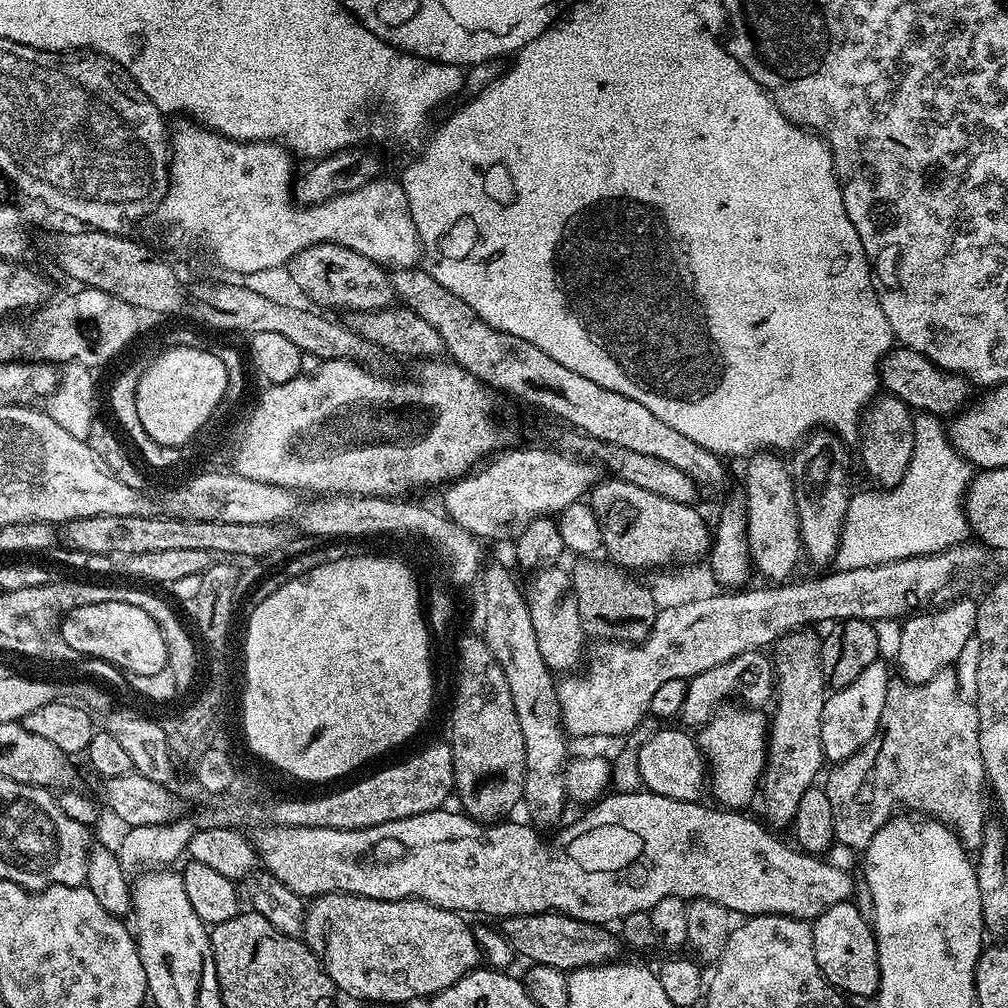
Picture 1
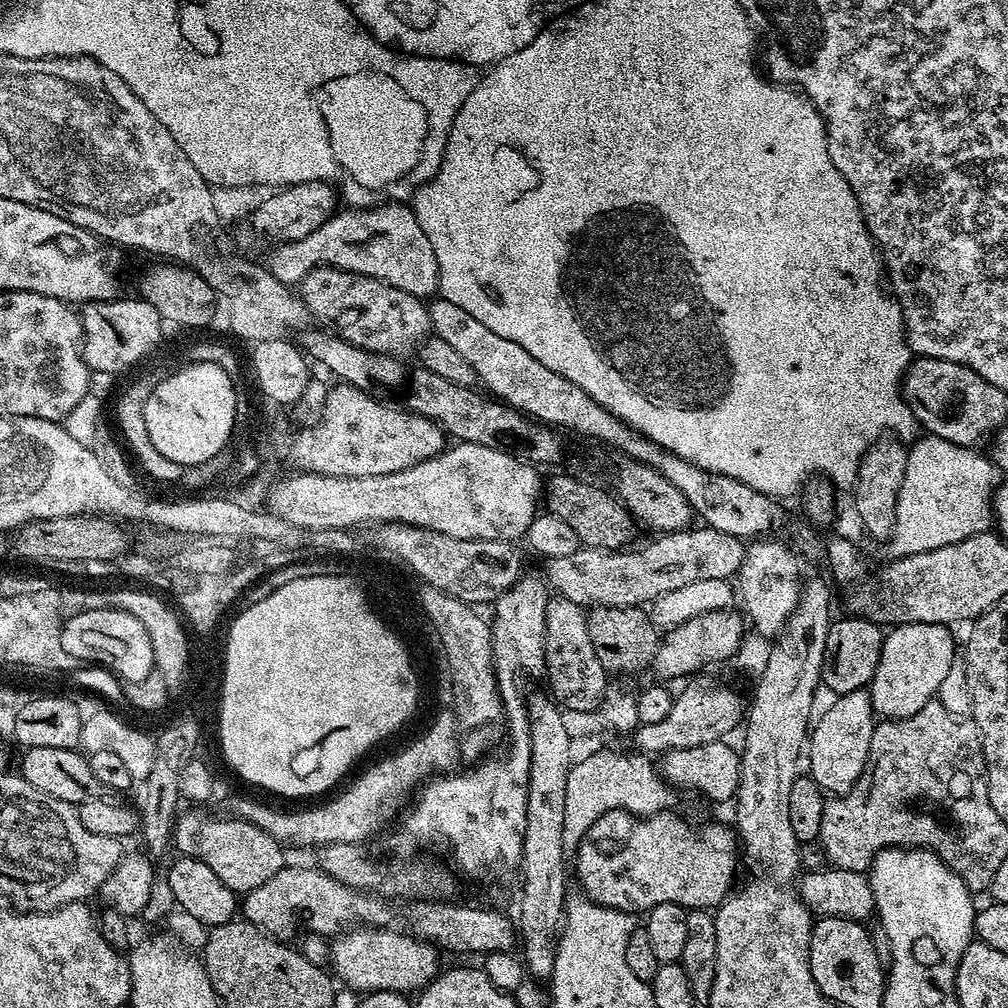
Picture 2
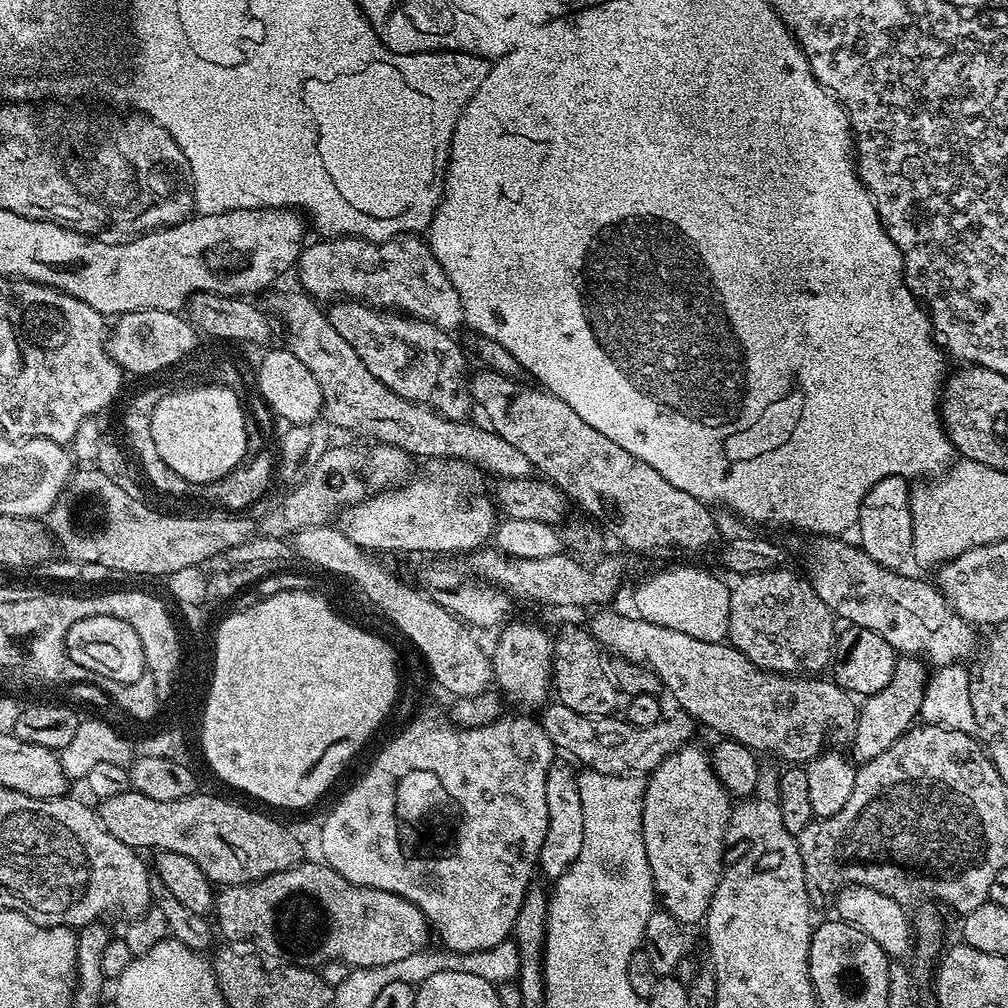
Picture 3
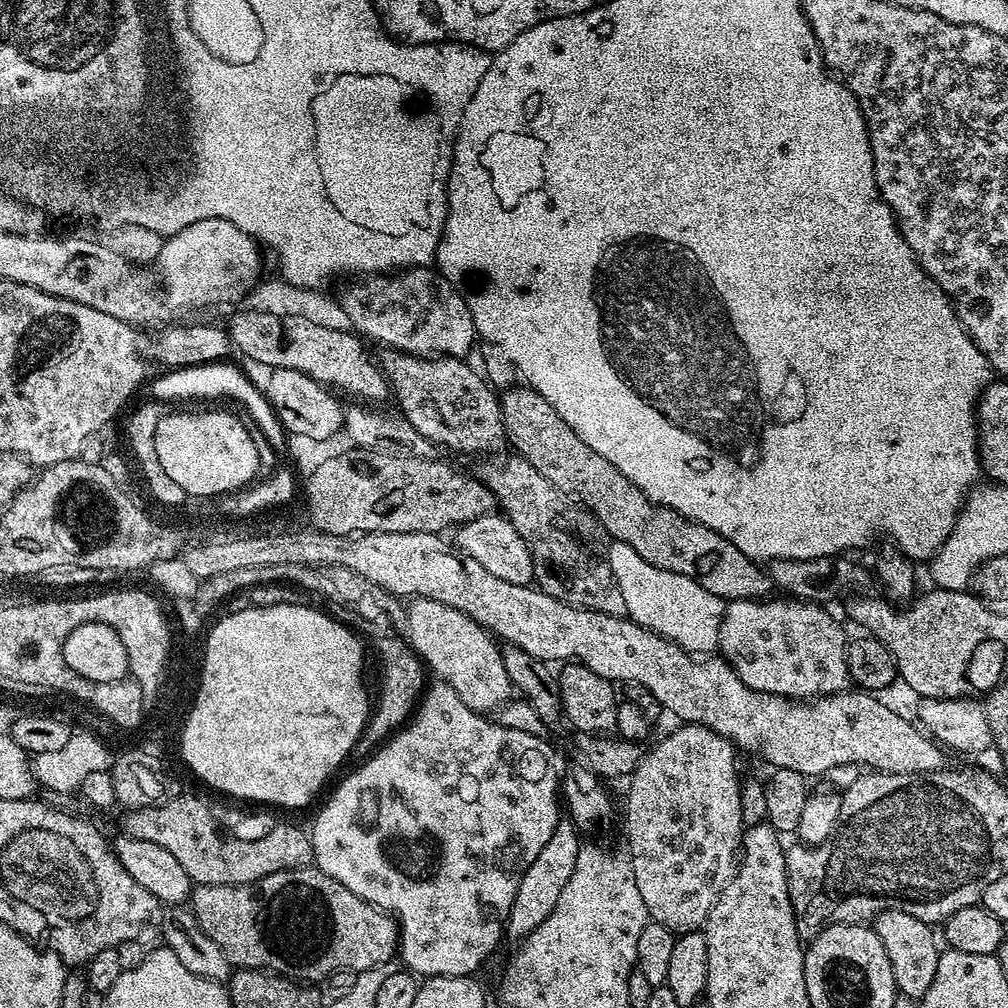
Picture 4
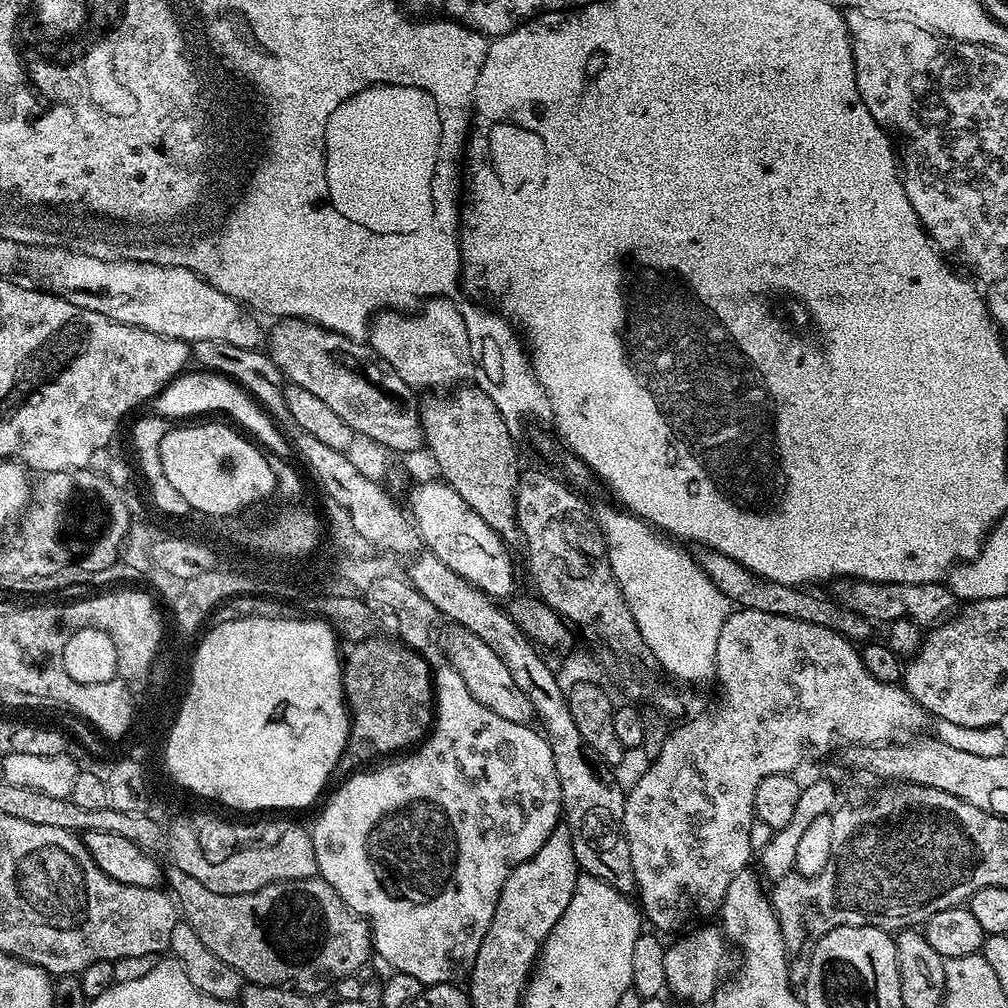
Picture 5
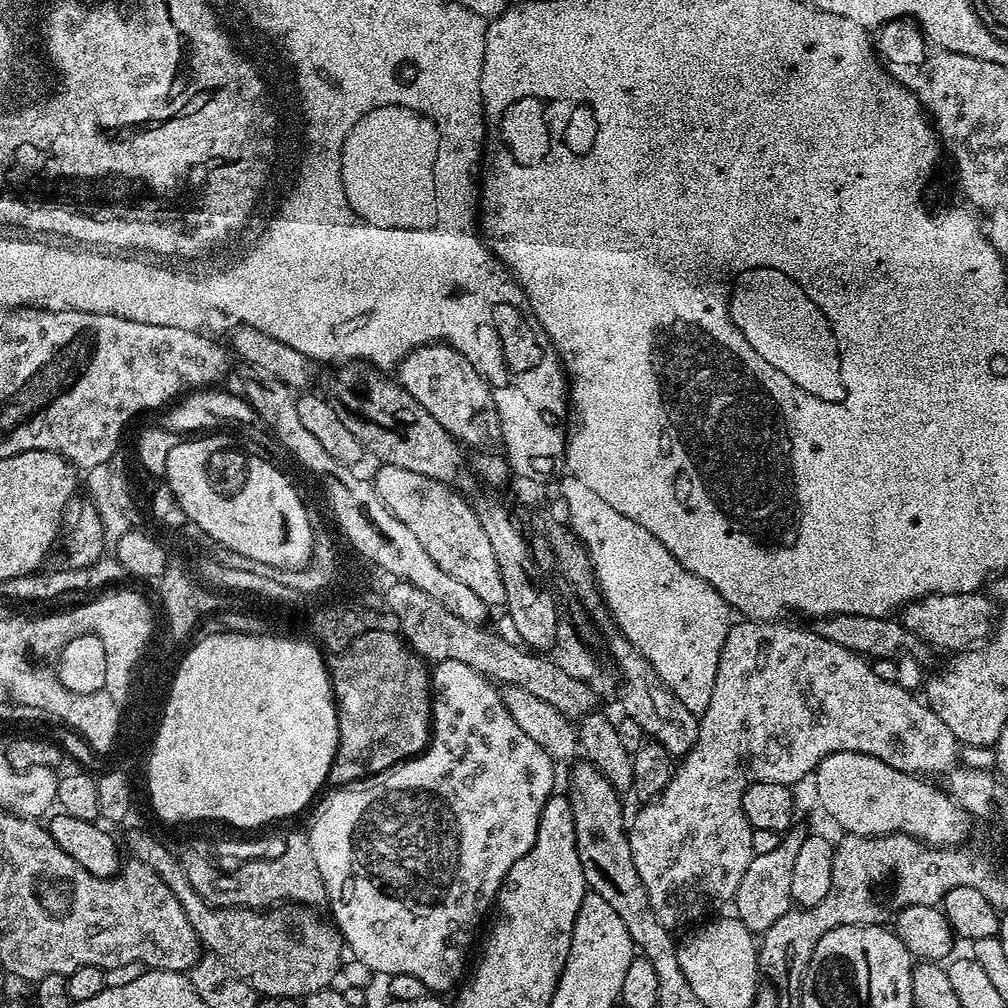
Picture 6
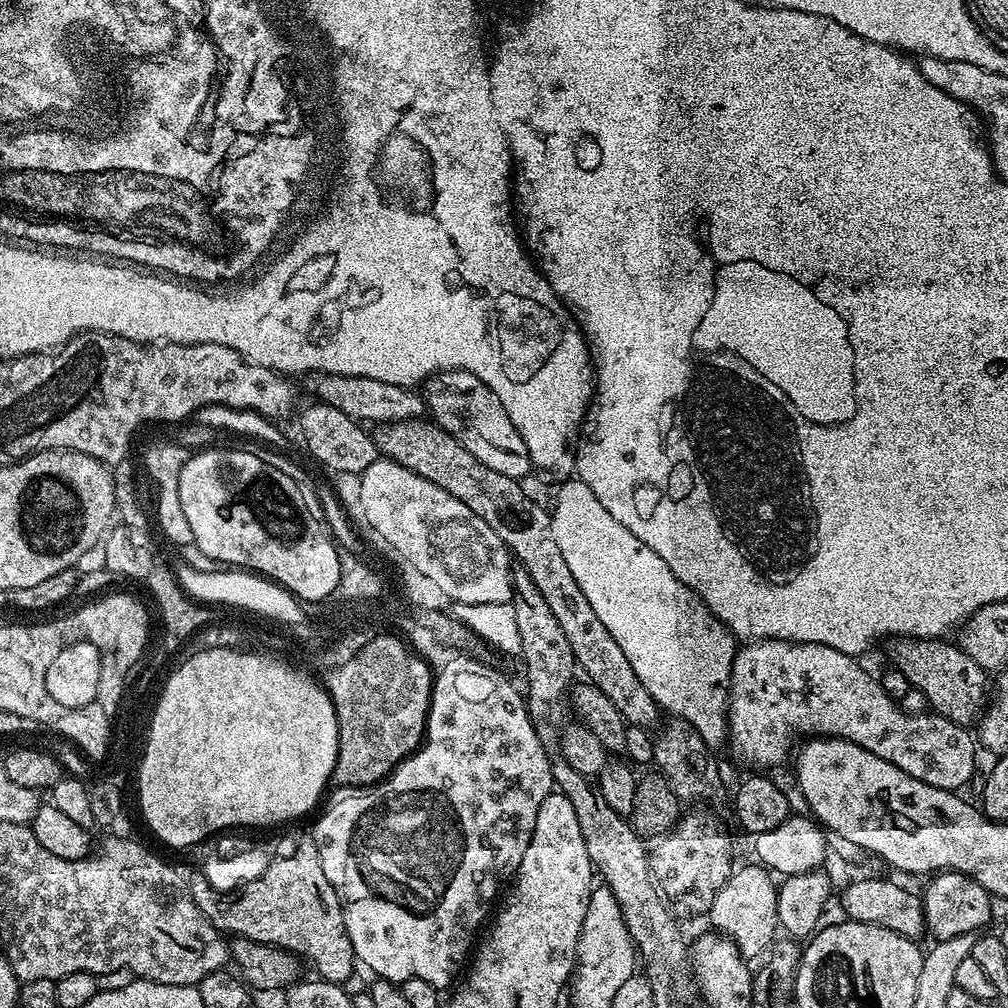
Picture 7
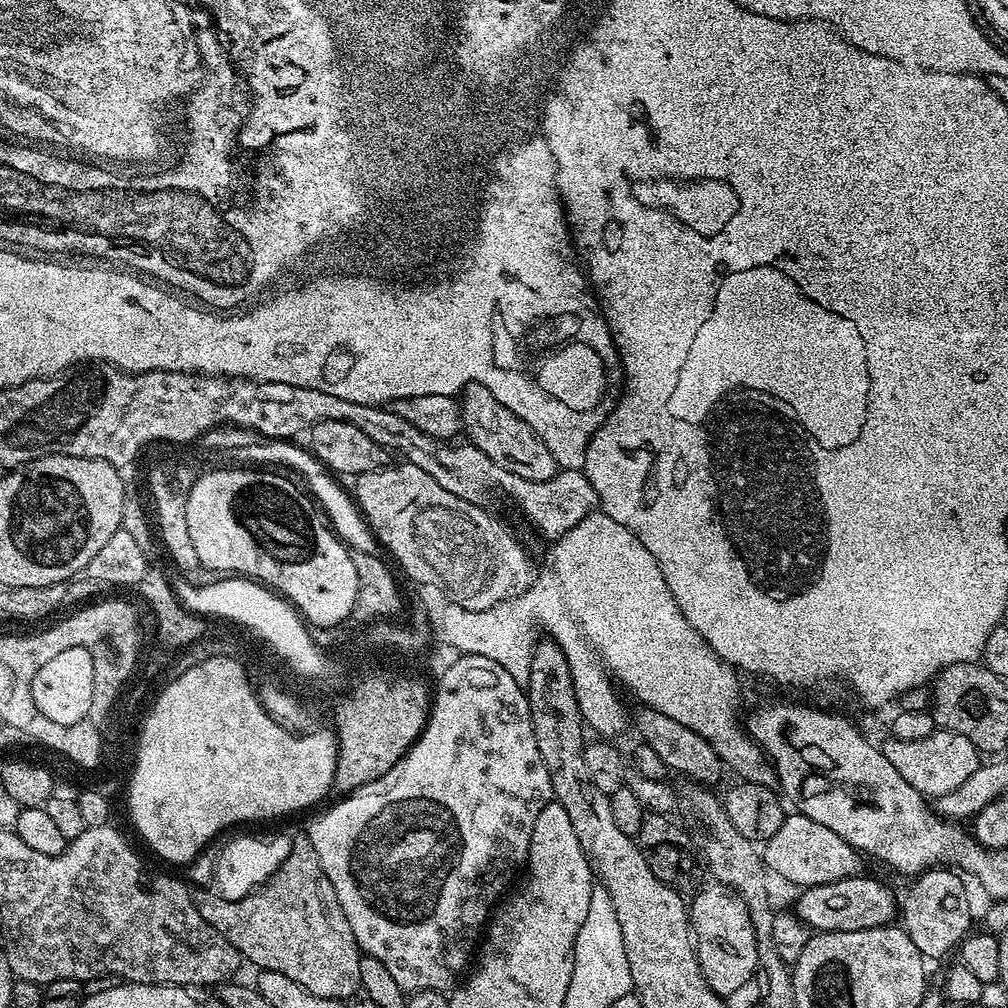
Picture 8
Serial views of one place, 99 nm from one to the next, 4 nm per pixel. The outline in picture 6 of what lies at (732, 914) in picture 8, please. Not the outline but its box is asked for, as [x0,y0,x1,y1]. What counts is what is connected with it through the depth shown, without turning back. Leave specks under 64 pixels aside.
[734,824,808,934]

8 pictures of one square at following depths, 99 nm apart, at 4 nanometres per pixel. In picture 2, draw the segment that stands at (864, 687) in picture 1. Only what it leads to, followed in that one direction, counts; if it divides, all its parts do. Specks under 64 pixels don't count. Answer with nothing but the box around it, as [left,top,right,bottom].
[806,691,878,797]

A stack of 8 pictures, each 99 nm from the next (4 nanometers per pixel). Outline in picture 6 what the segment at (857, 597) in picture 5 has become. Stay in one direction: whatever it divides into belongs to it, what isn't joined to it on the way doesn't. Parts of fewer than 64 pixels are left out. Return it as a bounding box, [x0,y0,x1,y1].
[902,591,998,654]

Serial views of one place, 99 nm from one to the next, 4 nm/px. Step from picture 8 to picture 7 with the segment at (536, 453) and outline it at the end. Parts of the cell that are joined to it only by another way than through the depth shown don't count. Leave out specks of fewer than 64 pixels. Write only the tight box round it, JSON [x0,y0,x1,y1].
[422,372,534,480]

